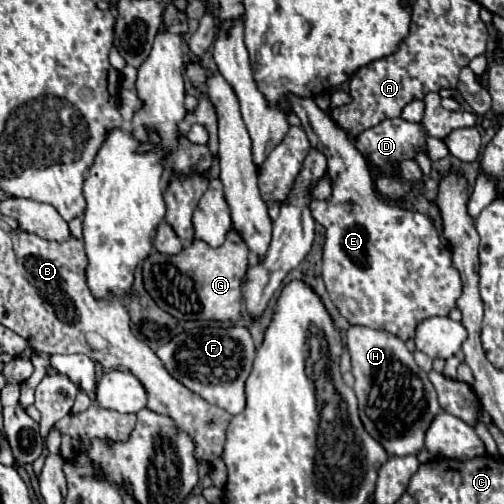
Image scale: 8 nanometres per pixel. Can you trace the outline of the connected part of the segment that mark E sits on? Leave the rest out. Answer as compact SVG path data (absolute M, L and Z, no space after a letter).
M289 96L287 102L291 110L299 116L311 146L321 150L329 162L329 178L331 178L333 192L327 200L313 200L311 214L315 222L319 222L325 228L323 280L341 316L347 318L349 324L359 324L373 330L385 330L401 338L403 342L413 338L417 326L425 318L449 316L449 312L457 308L457 300L461 296L463 286L461 286L459 272L451 262L451 250L443 244L433 220L413 210L387 206L375 196L367 160L353 146L353 140L341 128L337 128L335 122L323 110L317 108L313 98Z

